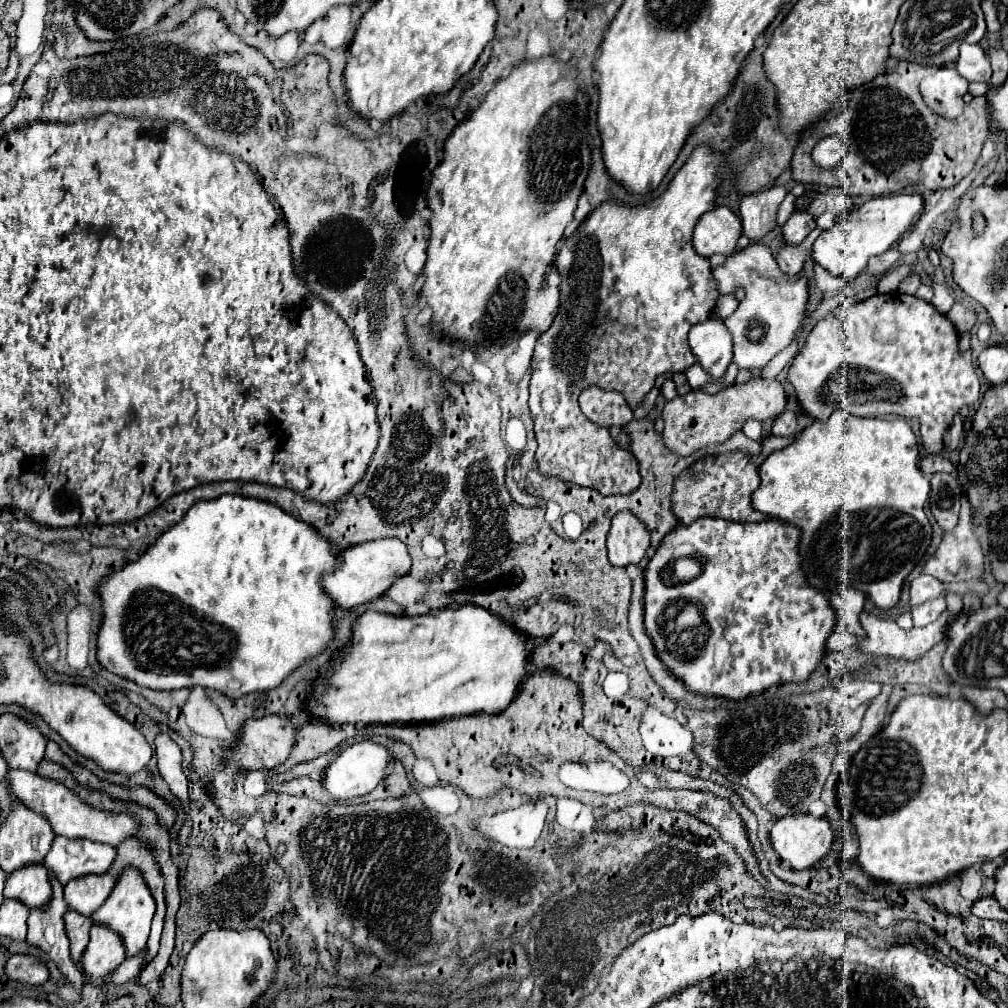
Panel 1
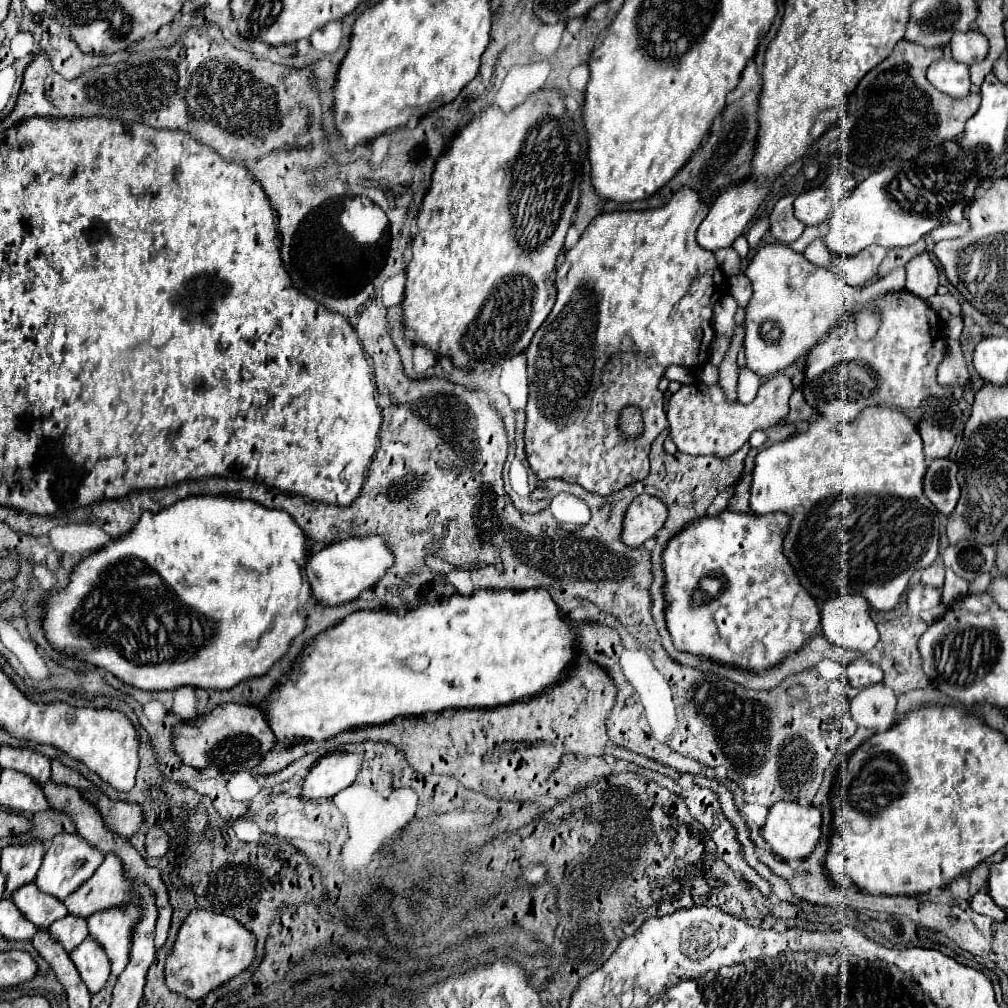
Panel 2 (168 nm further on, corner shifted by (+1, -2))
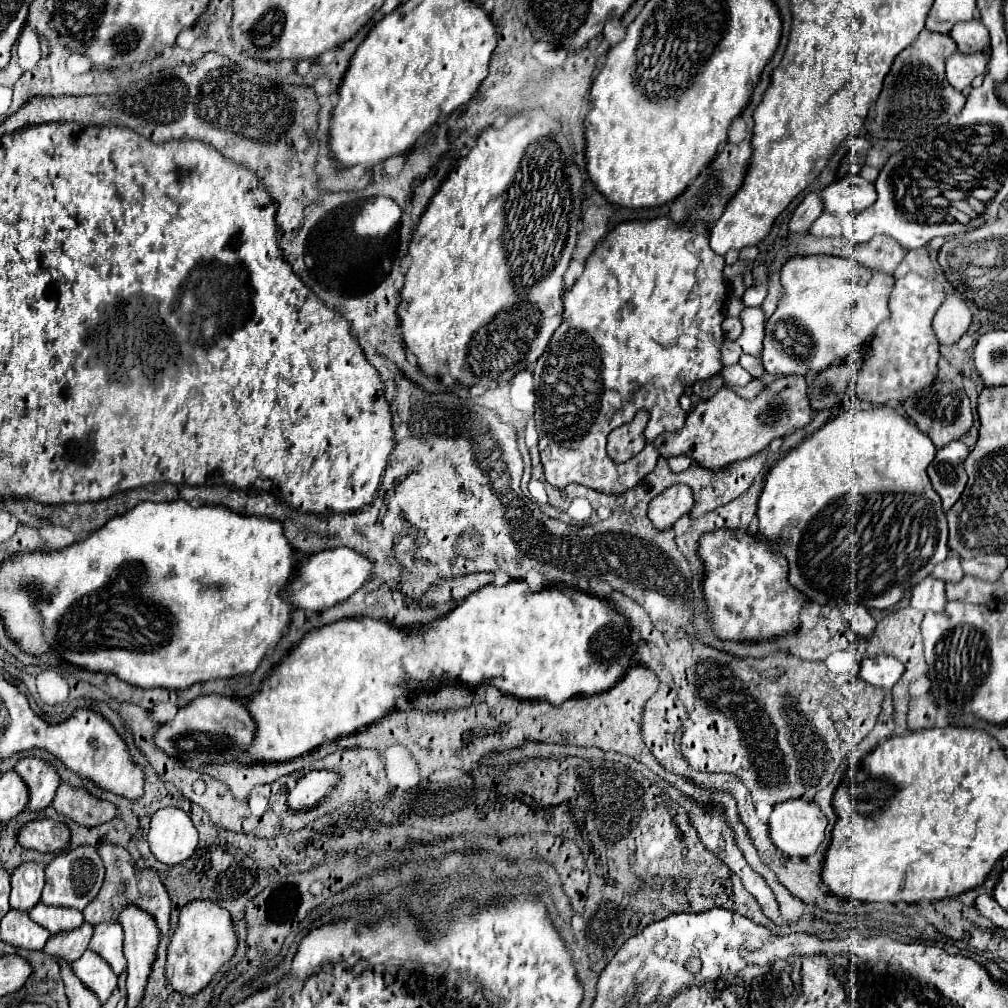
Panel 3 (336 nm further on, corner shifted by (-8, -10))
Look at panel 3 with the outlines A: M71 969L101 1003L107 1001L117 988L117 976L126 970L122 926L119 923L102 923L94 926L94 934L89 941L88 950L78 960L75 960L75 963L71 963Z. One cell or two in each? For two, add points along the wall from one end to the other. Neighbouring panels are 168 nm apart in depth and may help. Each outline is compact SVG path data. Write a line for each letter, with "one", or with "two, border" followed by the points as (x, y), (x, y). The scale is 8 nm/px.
A: two, border (88, 950), (90, 949), (98, 953), (118, 974)

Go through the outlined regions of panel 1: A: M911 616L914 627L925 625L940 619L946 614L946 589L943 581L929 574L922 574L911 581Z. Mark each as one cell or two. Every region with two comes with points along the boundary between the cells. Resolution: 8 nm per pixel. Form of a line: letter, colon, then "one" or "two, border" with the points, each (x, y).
A: two, border (944, 595), (933, 596), (912, 607)

